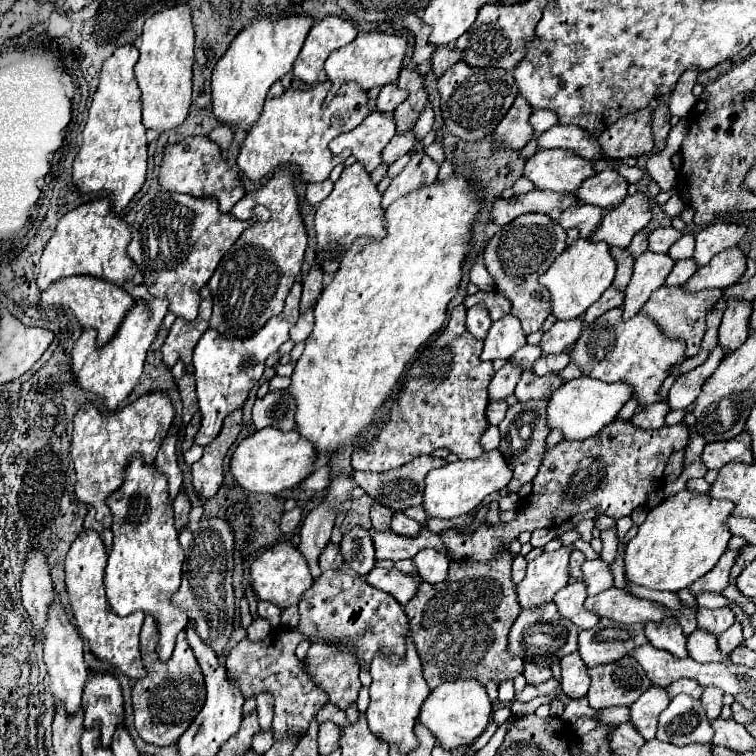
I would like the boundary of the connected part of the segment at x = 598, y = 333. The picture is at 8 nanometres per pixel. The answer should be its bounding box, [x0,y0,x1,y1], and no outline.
[571,307,683,411]

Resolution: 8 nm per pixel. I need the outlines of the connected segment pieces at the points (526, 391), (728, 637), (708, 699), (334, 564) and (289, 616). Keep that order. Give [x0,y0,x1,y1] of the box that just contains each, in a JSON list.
[[515,371,565,401],[719,621,741,655],[701,687,723,721],[319,541,343,571],[281,607,299,627]]

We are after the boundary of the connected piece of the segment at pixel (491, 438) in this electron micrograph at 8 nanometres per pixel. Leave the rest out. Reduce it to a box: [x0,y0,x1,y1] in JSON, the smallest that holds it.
[480,426,501,451]

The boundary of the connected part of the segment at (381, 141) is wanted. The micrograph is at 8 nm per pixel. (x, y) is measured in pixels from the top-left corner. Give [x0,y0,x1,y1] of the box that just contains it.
[329,111,395,171]

